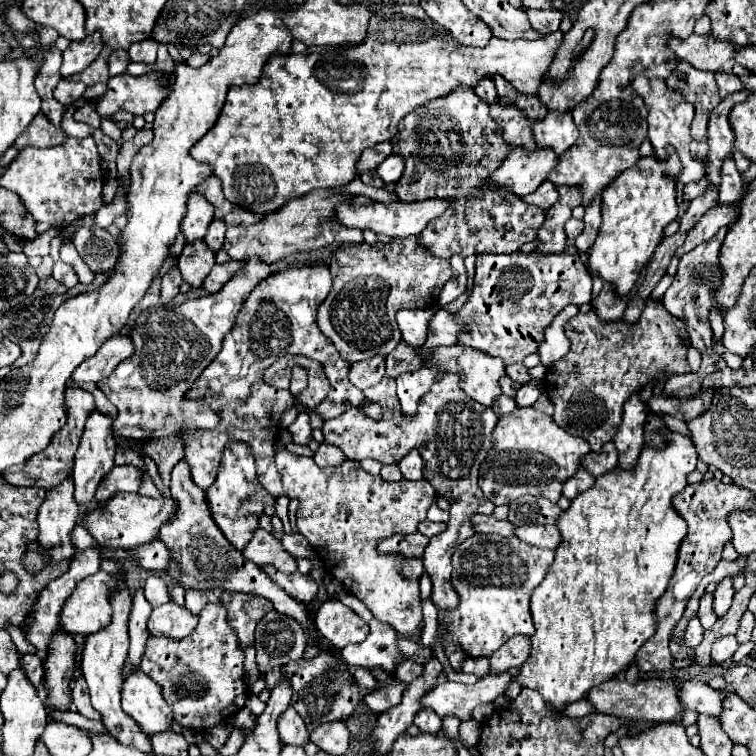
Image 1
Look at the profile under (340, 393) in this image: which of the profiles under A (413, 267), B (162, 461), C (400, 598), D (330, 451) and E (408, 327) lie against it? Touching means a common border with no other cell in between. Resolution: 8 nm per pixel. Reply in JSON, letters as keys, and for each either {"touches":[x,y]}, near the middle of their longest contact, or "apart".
{"A":{"touches":[318,324]},"B":{"touches":[183,446]},"C":{"touches":[279,473]},"D":"apart","E":"apart"}

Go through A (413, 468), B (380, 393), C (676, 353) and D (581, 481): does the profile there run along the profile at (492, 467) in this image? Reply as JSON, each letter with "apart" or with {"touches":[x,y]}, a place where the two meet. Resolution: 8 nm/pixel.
{"A":"apart","B":{"touches":[480,466]},"C":{"touches":[571,433]},"D":{"touches":[568,479]}}

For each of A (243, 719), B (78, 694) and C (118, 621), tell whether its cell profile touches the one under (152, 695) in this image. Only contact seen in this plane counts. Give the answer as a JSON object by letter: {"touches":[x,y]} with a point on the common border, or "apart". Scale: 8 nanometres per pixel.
{"A":"apart","B":"apart","C":{"touches":[127,713]}}

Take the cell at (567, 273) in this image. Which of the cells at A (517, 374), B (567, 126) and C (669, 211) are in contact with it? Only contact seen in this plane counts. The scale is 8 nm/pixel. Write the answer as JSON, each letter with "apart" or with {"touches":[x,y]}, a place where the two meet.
{"A":{"touches":[514,362]},"B":"apart","C":{"touches":[587,271]}}

